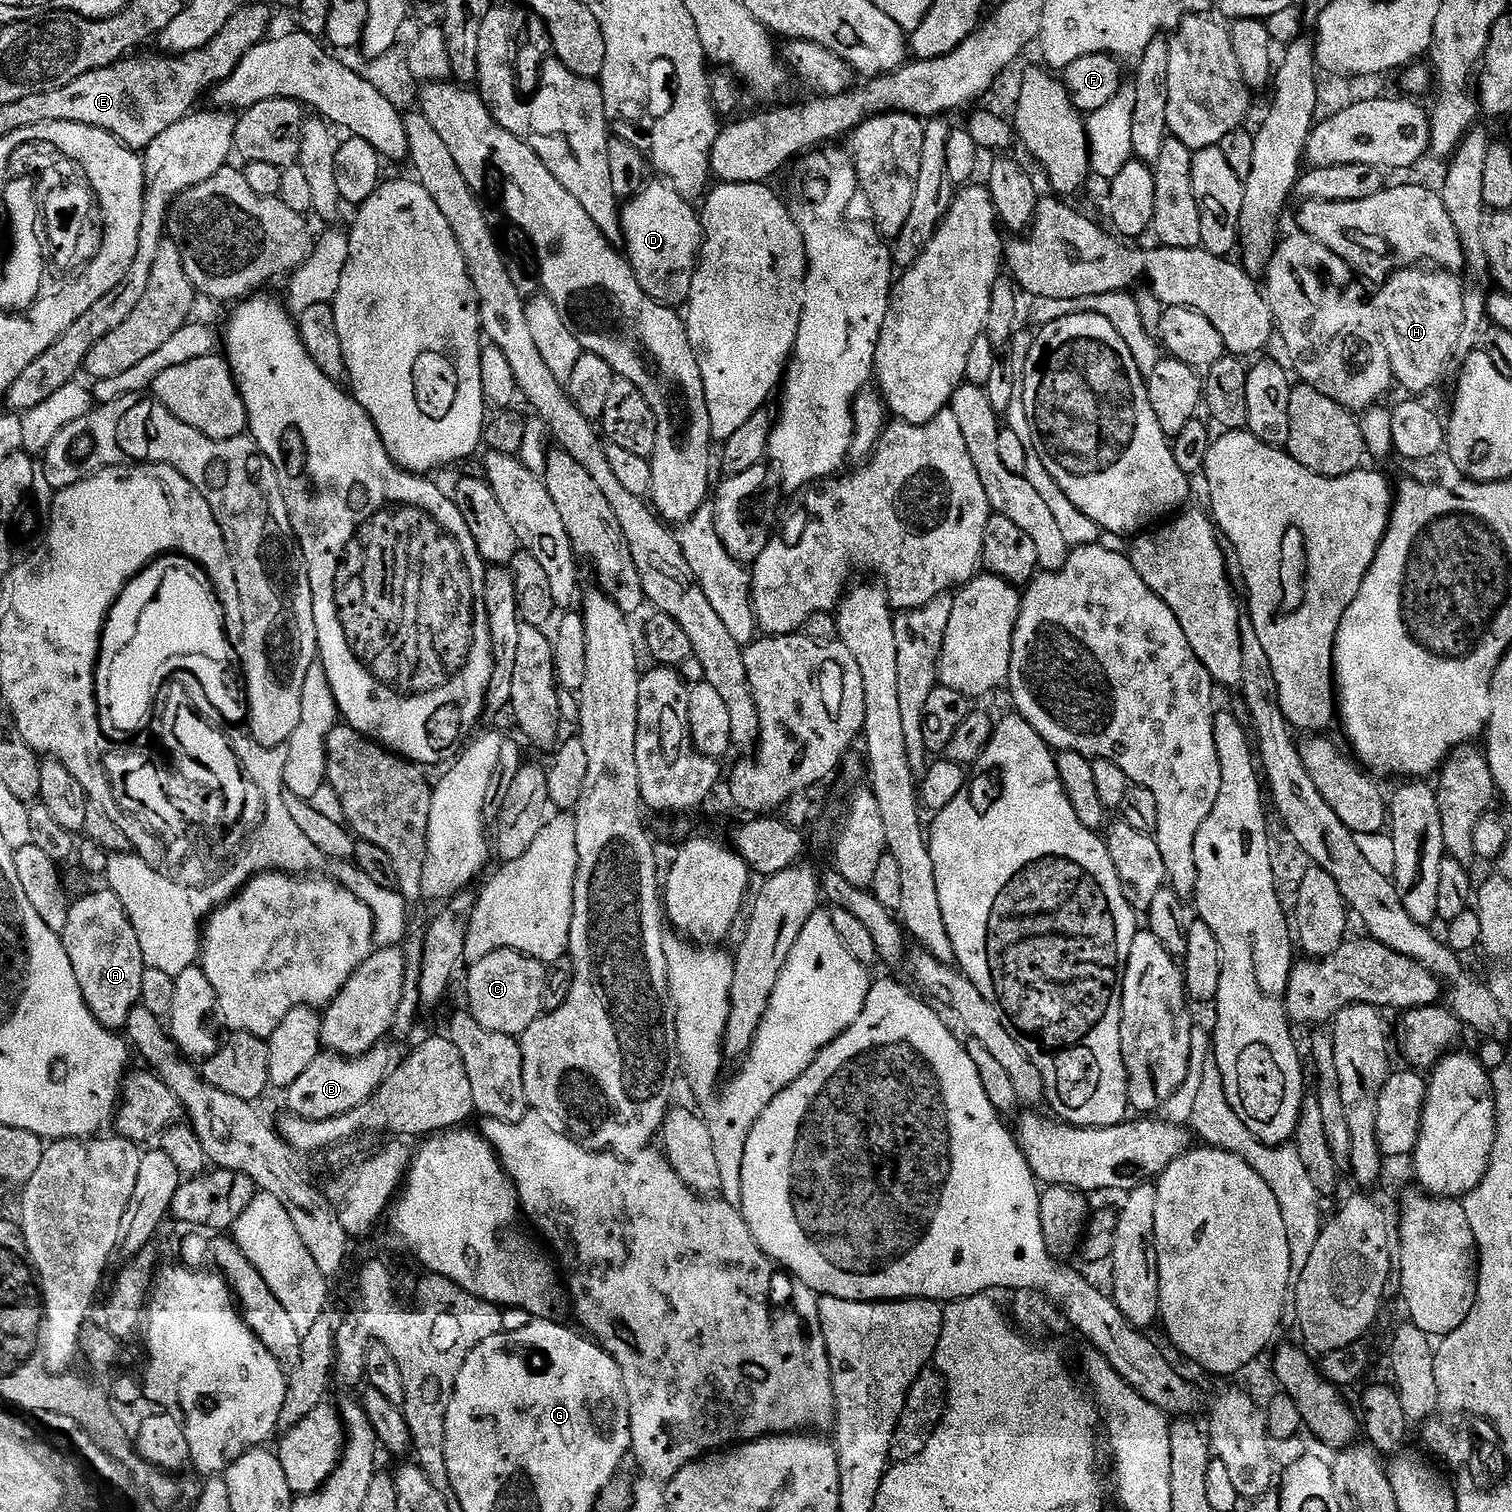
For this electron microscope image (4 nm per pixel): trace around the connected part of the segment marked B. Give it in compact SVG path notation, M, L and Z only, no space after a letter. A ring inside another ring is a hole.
M324 1054L312 1062L306 1072L286 1089L287 1111L307 1120L334 1118L366 1103L380 1089L381 1083L379 1075L364 1076L364 1068L360 1062L353 1062L349 1057L339 1054Z

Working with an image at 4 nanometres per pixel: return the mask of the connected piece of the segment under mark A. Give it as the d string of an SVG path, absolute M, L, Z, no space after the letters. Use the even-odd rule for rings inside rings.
M102 888L78 901L75 899L69 905L66 926L60 933L60 937L88 1009L104 1028L109 1028L113 1032L123 1029L130 1010L139 1003L142 974L145 973L147 964L142 958L138 936L125 912L125 907L122 906L121 899L109 888Z

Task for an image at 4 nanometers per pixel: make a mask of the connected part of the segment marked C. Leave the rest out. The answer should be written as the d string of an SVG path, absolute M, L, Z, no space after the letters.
M503 948L482 958L467 970L469 972L466 1008L479 1024L486 1026L486 1030L520 1030L541 1015L545 1007L545 993L549 991L548 968L541 960L515 952L513 948Z

